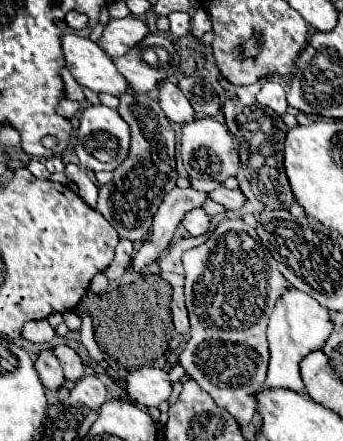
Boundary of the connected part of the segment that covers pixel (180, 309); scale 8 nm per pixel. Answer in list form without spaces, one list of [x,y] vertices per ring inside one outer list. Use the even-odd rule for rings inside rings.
[[[174,287],[171,300],[171,316],[173,316],[173,325],[177,332],[185,334],[189,331],[190,322],[188,311],[185,305],[185,295],[183,287]]]

